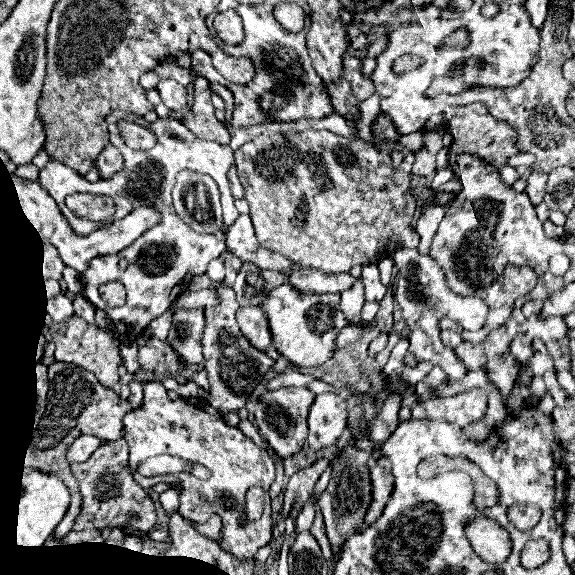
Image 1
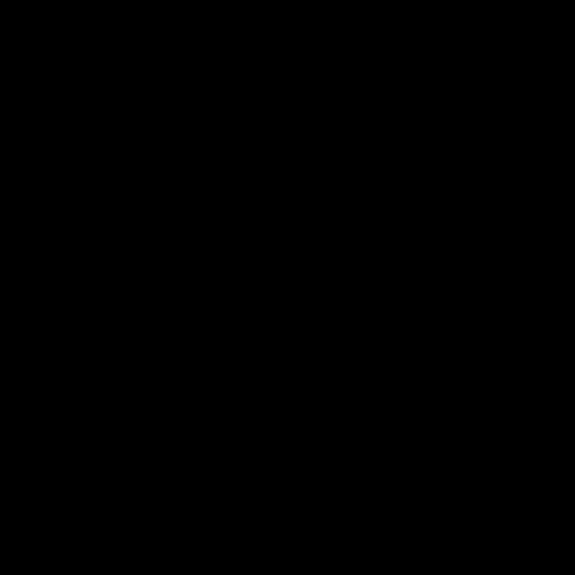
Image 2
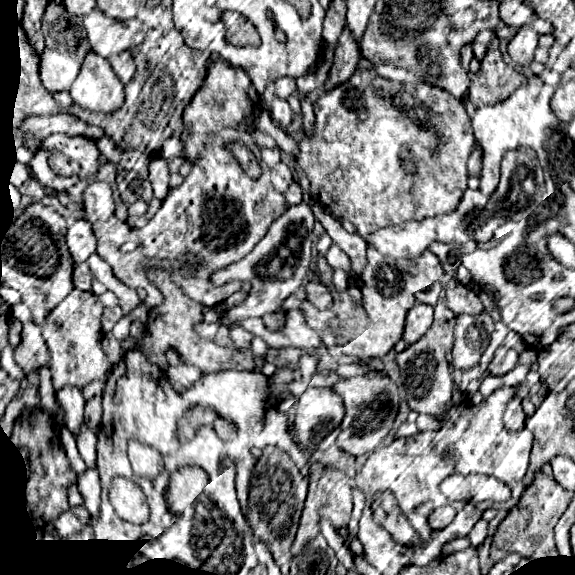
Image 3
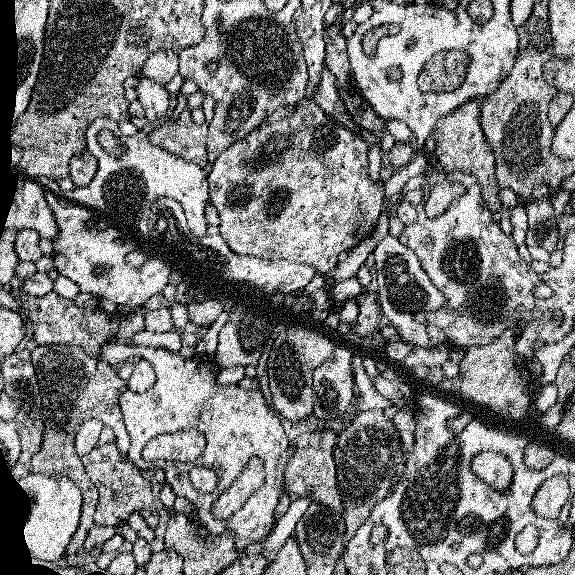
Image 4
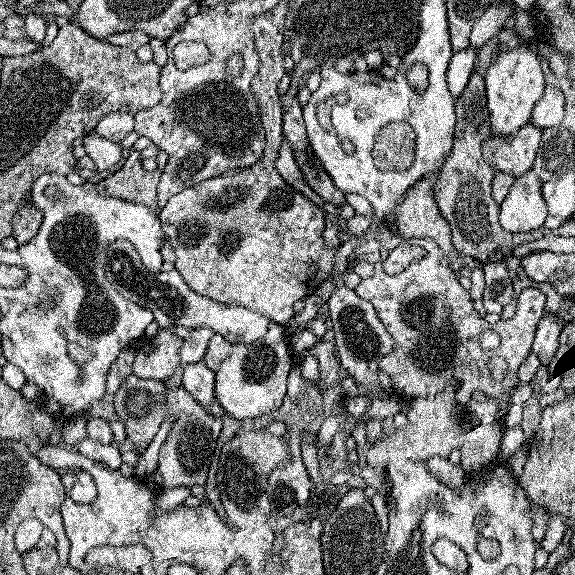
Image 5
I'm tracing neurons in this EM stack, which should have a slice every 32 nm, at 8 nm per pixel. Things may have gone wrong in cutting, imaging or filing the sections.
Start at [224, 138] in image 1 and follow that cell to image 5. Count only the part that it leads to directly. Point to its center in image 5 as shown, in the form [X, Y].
[131, 184]

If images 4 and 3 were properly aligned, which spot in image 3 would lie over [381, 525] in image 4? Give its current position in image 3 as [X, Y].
[259, 569]

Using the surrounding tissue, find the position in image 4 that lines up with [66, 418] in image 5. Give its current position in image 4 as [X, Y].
[123, 317]

